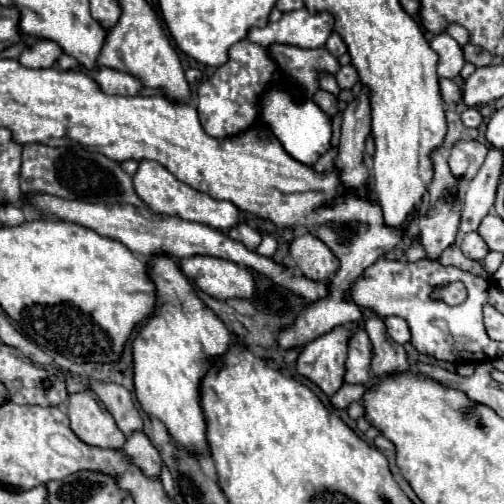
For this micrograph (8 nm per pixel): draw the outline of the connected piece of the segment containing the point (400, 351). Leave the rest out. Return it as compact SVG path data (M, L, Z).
M366 319L366 333L374 345L372 373L376 377L388 377L410 371L404 347L388 337L382 319Z

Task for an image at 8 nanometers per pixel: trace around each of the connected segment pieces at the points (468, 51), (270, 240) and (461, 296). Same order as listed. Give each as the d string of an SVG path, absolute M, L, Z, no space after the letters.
M466 43L466 45L464 45L464 57L466 57L466 61L474 63L476 67L480 67L480 65L490 65L490 63L492 63L492 55L490 55L486 49L480 49L480 47L472 45L472 43Z
M266 235L266 237L262 239L262 243L260 243L260 247L256 249L256 253L266 255L266 257L272 257L272 255L276 253L276 241L274 241L274 237Z
M456 281L446 283L442 287L434 287L432 289L432 299L443 301L448 305L462 303L467 298L467 291L462 282Z

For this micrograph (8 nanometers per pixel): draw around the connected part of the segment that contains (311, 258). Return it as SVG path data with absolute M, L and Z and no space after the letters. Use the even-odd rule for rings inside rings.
M306 233L290 243L290 257L296 269L314 281L326 281L338 269L338 261L332 251L314 235Z

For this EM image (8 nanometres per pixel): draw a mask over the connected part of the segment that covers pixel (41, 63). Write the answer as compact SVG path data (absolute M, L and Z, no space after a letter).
M36 41L36 45L30 45L28 49L22 51L20 55L20 63L24 67L52 67L56 63L56 59L62 55L62 49L54 43L54 41Z

